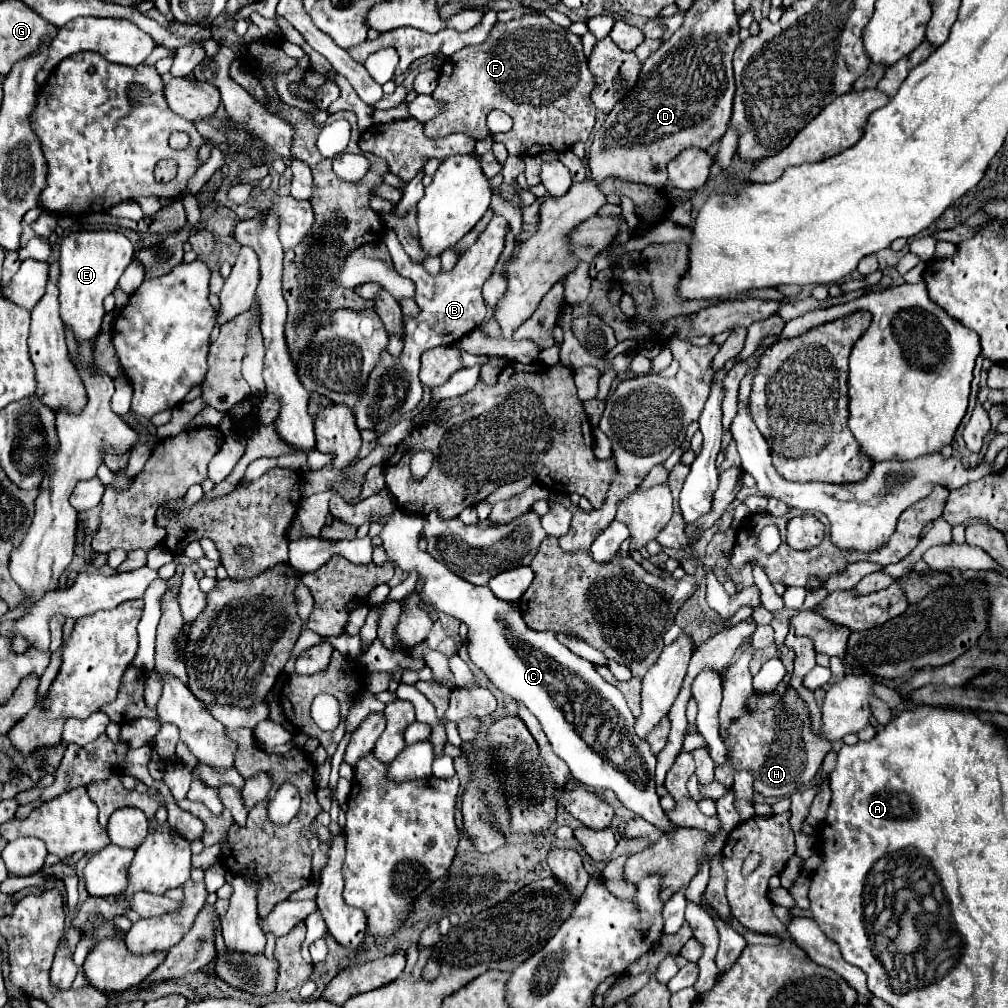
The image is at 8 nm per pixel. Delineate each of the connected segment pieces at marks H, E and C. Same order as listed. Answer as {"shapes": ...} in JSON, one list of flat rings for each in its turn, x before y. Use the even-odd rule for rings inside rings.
{"shapes":[[[786,685,782,697,776,689,772,693,752,693,746,701,746,713,734,719,726,731,728,735,722,737,722,741,728,747,728,763,724,763,724,767,716,767,716,781,732,787,736,773,750,771,754,775,754,791,764,797,784,797,808,787,814,781,818,769,822,767,824,757,832,749,832,743,822,741,812,733,812,715,808,703,792,685]],[[80,231,70,233,60,245,60,317,64,325,74,333,78,343,94,341,100,333,104,311,104,299,116,289,126,265,134,257,132,243,114,231]],[[396,509,386,521,380,537,392,563,408,573,412,569,418,571,416,591,422,599,434,609,468,625,470,659,502,693,522,701,536,715,554,753,566,761,570,773,578,781,594,789,612,789,636,815,644,817,666,835,674,835,678,825,666,817,656,793,656,755,648,741,636,735,636,719,628,709,624,695,612,683,604,681,590,661,574,655,566,645,558,643,552,631,528,629,520,611,512,609,512,605,502,599,496,599,488,587,478,587,460,579,448,567,436,563,426,551,420,551,420,533,422,517]]]}

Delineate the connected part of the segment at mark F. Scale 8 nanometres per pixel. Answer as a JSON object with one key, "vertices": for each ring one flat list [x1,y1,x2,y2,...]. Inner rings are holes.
{"vertices":[[524,15,520,19,514,19,514,21,506,21,506,23,496,23,490,37,482,43,482,45,472,45,472,47,464,47,460,51,456,51,456,55,448,57,442,67,440,67,440,77,438,77,438,87,436,91,432,93,434,99,442,101,446,105,446,111,442,115,438,115,436,119,428,121,426,127,424,127,424,133,430,137,430,139,438,139,438,137,444,137,444,135,452,135,452,133,466,133,466,135,472,135,474,139,484,139,488,137,488,127,486,127,486,115,492,111,492,109,500,109,500,111,506,111,512,119,514,119,514,127,508,131,508,133,496,133,494,135,494,141,502,141,506,147,508,147,508,153,510,155,518,155,518,157,534,157,534,155,540,155,544,151,556,151,556,153,562,153,566,149,570,149,574,143,578,141,586,141,592,127,594,127,594,115,596,115,596,107,594,103,590,101,590,91,594,89,594,75,590,73,588,69,588,61,584,57,584,51,582,51,582,39,574,33,570,33,568,29,564,27,558,27,556,23,552,23,548,17,544,15]]}

